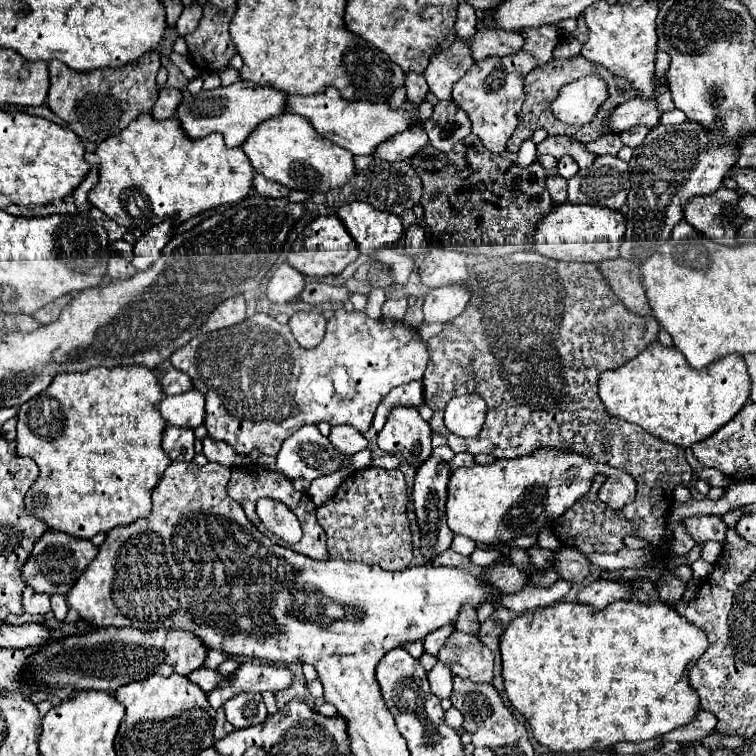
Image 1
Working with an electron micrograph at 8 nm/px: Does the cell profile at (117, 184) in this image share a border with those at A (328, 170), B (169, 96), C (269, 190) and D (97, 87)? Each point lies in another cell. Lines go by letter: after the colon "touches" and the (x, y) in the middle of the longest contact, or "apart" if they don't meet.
A: touches (248, 159)
B: touches (162, 118)
C: touches (252, 182)
D: touches (122, 130)

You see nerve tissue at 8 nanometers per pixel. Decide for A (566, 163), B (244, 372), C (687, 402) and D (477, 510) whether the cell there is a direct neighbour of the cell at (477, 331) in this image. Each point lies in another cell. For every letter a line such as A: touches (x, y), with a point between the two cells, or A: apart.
A: apart
B: touches (428, 356)
C: touches (624, 420)
D: touches (555, 450)

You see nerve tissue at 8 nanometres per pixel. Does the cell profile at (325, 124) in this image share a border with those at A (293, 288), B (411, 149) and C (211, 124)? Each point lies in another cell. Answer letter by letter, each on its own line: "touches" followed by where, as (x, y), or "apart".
A: apart
B: touches (395, 135)
C: touches (286, 103)

